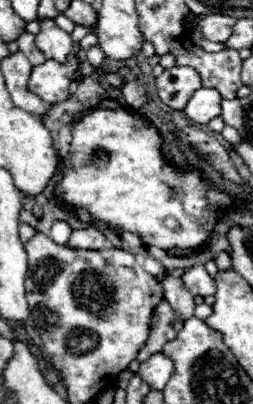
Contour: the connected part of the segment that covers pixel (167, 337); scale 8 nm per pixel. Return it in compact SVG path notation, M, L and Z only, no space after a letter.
M162 301L154 313L152 313L152 325L150 325L150 335L146 345L140 349L138 353L138 361L142 363L144 359L148 359L150 355L158 353L164 349L166 343L170 343L172 339L176 339L176 335L180 333L180 329L184 327L184 321L172 311L172 307Z

